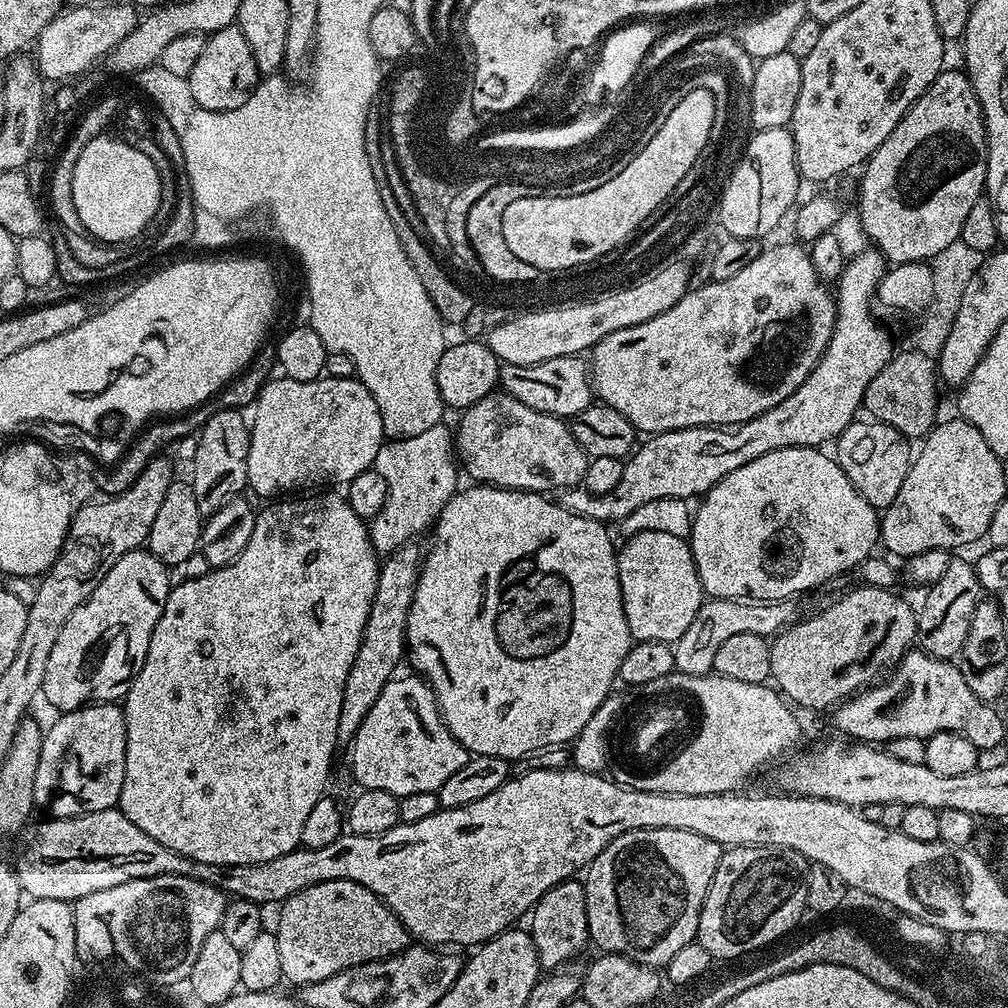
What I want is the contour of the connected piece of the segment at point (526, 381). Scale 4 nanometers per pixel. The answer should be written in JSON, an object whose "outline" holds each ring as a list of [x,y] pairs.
{"outline":[[[563,356],[530,366],[501,363],[499,387],[507,396],[518,398],[522,406],[530,406],[530,410],[571,418],[582,414],[582,410],[586,410],[594,402],[590,368],[582,361],[580,356]]]}

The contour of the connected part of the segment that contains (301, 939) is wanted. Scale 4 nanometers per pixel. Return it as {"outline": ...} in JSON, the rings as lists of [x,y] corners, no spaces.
{"outline":[[[335,880],[322,882],[289,896],[279,905],[280,921],[274,925],[278,954],[282,961],[282,974],[287,983],[303,986],[322,982],[322,978],[330,978],[342,970],[352,968],[355,964],[365,964],[371,960],[383,960],[404,951],[409,947],[410,937],[404,924],[387,908],[384,901],[379,900],[373,892],[366,890],[358,882]]]}

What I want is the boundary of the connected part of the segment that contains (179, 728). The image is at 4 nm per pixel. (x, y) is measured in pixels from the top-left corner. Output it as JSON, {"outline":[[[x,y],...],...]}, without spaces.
{"outline":[[[343,495],[308,496],[305,500],[286,499],[290,498],[277,499],[275,502],[269,503],[272,504],[269,508],[261,507],[257,511],[254,534],[250,534],[250,542],[246,542],[246,550],[242,550],[242,554],[238,554],[238,558],[234,558],[234,562],[221,568],[211,569],[206,574],[202,574],[202,578],[180,580],[169,587],[166,606],[162,610],[162,618],[158,618],[158,626],[154,626],[154,634],[150,638],[150,650],[146,650],[146,662],[142,666],[142,670],[138,670],[127,694],[122,698],[122,707],[126,718],[126,778],[122,778],[122,794],[118,805],[120,813],[126,818],[130,818],[130,822],[134,822],[134,826],[138,826],[138,830],[150,834],[150,838],[154,838],[154,842],[162,842],[162,846],[198,862],[224,866],[257,864],[258,862],[270,862],[270,858],[282,858],[301,847],[302,822],[306,822],[314,802],[318,802],[320,797],[325,795],[327,789],[324,787],[327,786],[328,775],[332,772],[332,755],[335,754],[336,748],[338,749],[336,735],[338,734],[338,718],[342,714],[342,690],[346,690],[346,678],[350,675],[350,666],[354,666],[354,658],[358,654],[366,618],[370,614],[370,606],[378,586],[381,561],[378,559],[378,553],[372,547],[369,525],[361,516],[354,514],[354,510],[350,510],[348,501]]]}

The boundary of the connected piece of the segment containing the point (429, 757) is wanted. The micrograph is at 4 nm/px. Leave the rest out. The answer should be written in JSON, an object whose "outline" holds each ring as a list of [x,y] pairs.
{"outline":[[[397,675],[386,686],[382,686],[382,694],[370,706],[370,714],[362,718],[362,726],[358,726],[358,734],[352,739],[352,776],[360,783],[361,789],[386,790],[397,798],[406,794],[422,794],[423,792],[439,793],[442,782],[451,778],[455,772],[462,770],[470,758],[470,753],[450,734],[440,716],[440,707],[432,687],[419,675]]]}

